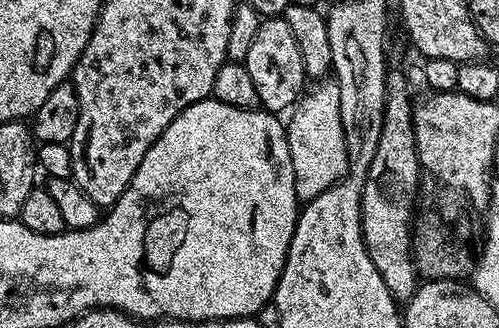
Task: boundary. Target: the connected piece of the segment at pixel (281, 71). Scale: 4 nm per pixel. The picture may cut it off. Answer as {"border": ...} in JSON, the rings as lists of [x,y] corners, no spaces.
{"border":[[[284,16],[266,17],[262,20],[260,27],[255,31],[255,39],[243,64],[247,67],[247,75],[251,75],[255,83],[255,91],[259,91],[261,108],[274,115],[284,114],[284,109],[292,110],[306,92],[307,78],[303,55],[299,55],[295,31],[287,27]]]}

